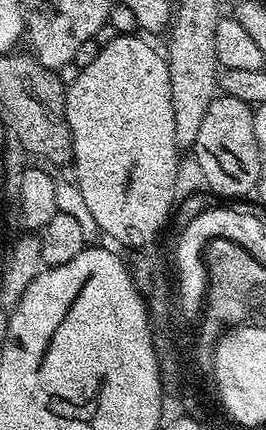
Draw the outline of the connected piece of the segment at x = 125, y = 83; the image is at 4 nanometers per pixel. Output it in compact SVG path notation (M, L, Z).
M116 35L113 41L108 41L92 57L92 62L73 79L72 85L67 86L64 99L64 114L70 123L72 132L72 161L76 165L76 177L74 184L80 189L82 198L86 201L86 207L90 209L93 223L97 230L101 229L108 237L113 237L120 245L132 245L131 247L148 247L152 240L160 233L163 227L174 213L176 197L176 149L178 142L175 133L174 106L171 102L171 75L168 70L168 62L165 54L160 53L148 41L143 41L137 35Z

